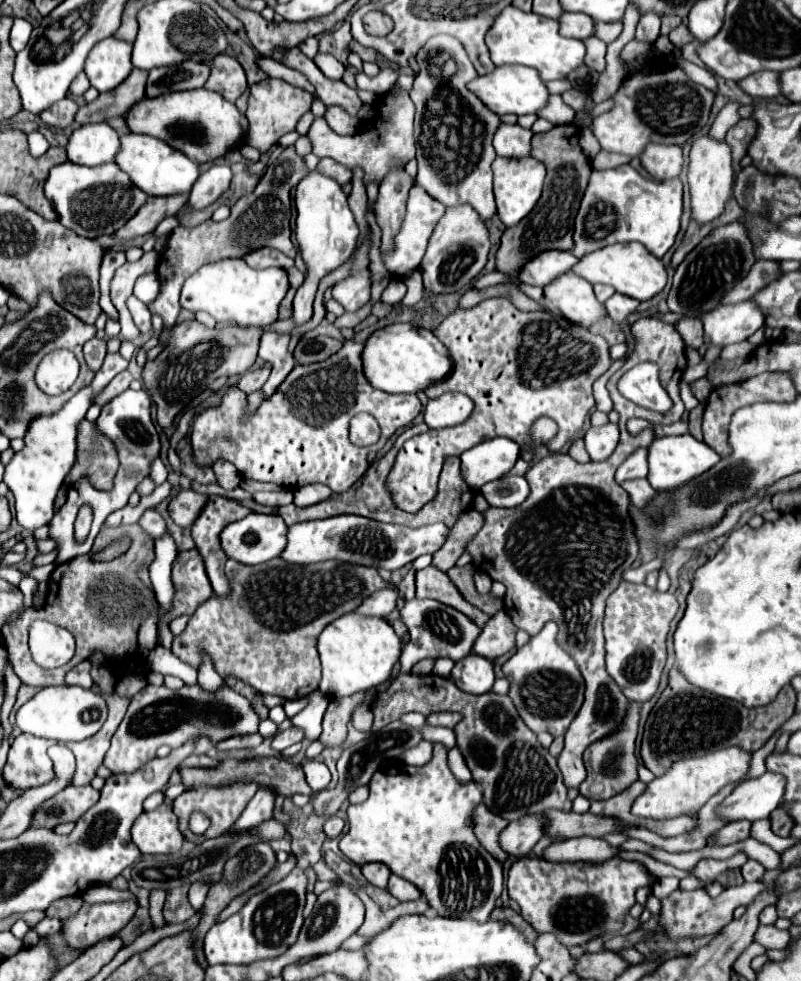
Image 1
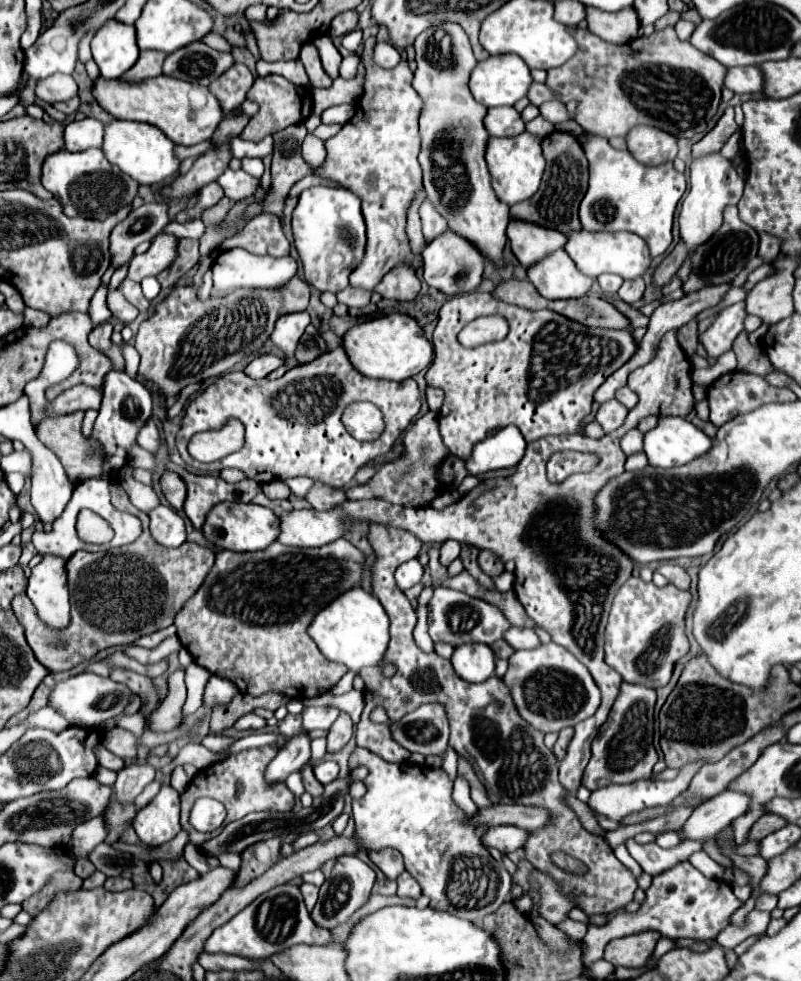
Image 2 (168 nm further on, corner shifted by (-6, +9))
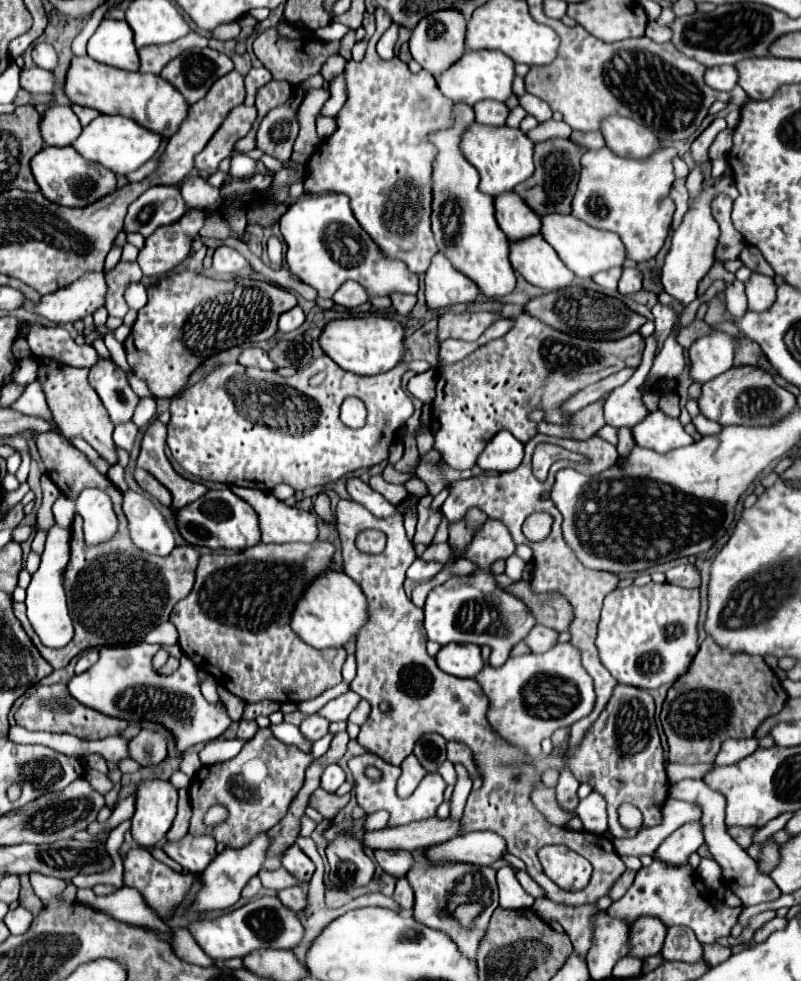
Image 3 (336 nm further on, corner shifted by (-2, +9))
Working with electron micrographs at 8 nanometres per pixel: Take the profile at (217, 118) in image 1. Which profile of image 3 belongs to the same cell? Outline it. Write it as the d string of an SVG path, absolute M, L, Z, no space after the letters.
M74 57L66 75L66 95L72 103L92 107L104 115L130 117L146 129L170 139L188 117L190 103L160 75L144 75L102 65L90 57Z

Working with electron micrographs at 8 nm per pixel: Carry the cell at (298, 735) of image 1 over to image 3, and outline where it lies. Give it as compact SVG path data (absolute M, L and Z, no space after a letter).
M348 691L348 693L344 693L344 695L340 695L338 699L328 701L328 703L318 711L318 715L326 717L328 721L346 721L348 715L350 715L350 711L358 705L358 701L360 701L360 697L358 697L354 691Z

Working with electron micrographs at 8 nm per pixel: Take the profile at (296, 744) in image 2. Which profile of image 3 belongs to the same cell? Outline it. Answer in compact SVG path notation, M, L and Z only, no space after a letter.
M310 715L310 717L306 717L306 719L302 721L300 731L302 731L304 739L306 739L308 743L312 743L312 741L322 739L322 737L328 733L328 725L330 725L330 723L328 723L324 717L320 717L320 715Z

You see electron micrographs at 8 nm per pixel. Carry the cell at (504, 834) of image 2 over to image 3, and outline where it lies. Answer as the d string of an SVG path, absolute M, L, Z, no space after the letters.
M472 831L428 849L426 857L436 863L492 865L506 851L504 839L492 831Z

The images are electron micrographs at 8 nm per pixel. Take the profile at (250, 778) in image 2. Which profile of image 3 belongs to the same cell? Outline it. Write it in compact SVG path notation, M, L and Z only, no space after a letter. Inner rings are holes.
M260 729L256 737L248 741L234 759L202 767L192 777L192 785L188 789L192 805L190 835L210 835L216 839L216 843L224 843L226 849L248 845L254 835L268 831L286 815L290 801L296 797L304 783L304 771L310 763L312 755L300 751L296 745L278 741L270 733L270 729ZM214 803L226 805L230 815L220 827L210 831L208 827L204 827L202 817Z

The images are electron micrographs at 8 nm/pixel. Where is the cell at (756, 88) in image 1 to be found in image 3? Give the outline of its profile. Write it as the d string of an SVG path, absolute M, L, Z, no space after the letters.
M732 65L722 67L710 67L704 75L706 83L718 91L730 91L738 85L738 69Z

